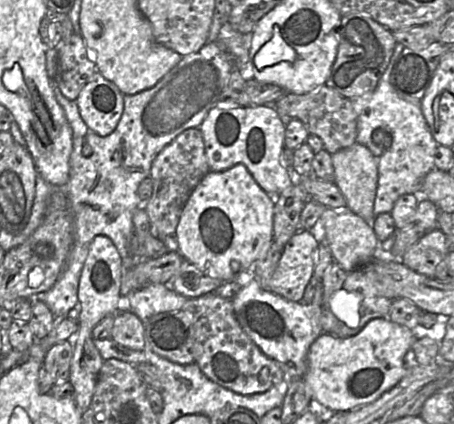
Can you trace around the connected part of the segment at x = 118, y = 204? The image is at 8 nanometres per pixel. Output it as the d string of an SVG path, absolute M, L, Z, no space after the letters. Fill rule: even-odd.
M208 42L199 51L185 55L154 87L133 95L124 96L124 109L115 130L107 136L99 136L89 130L83 121L78 106L74 100L67 99L54 85L54 94L58 104L63 108L65 116L72 129L73 147L70 155L69 180L65 185L55 186L45 181L39 174L36 177L36 192L31 214L21 235L31 236L40 226L45 216L49 197L56 190L64 191L71 203L73 213L73 243L67 257L64 269L56 283L45 293L39 293L42 300L51 310L55 318L66 318L71 309L78 305L78 287L84 262L87 258L91 242L97 235L109 237L116 246L123 264L123 270L132 268L136 262L129 252L129 242L133 228L133 214L142 207L138 197L138 187L143 179L149 177L152 163L157 155L179 134L189 128L199 128L208 112L220 101L222 93L229 89L228 81L235 69L231 57L221 47L219 42ZM87 141L92 147L89 157L82 155L82 146Z

